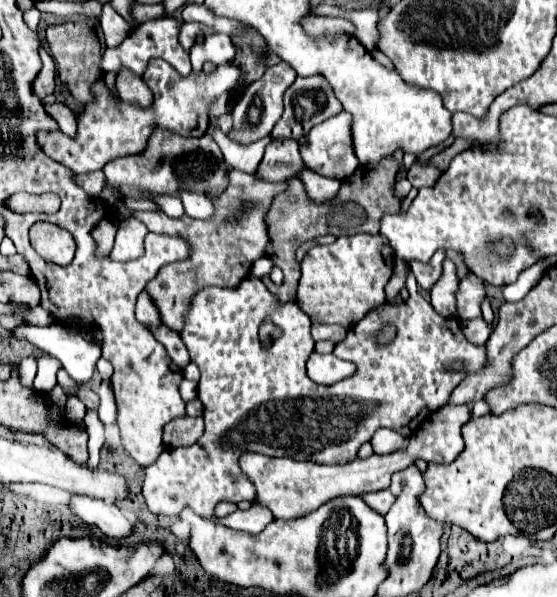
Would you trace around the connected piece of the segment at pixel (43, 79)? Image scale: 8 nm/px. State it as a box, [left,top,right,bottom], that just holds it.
[33,46,55,98]

